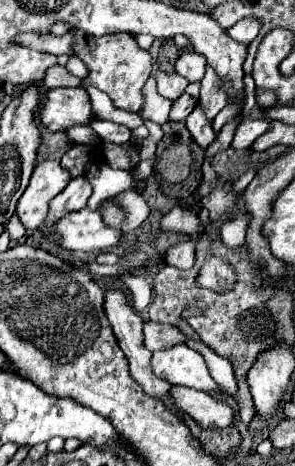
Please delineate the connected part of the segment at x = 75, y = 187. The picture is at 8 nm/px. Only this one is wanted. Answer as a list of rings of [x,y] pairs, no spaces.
[[[86,176],[72,178],[70,184],[50,202],[50,214],[46,216],[40,230],[42,228],[52,228],[52,222],[56,222],[56,218],[62,218],[68,212],[84,208],[90,194],[92,194],[92,184],[88,182]]]

